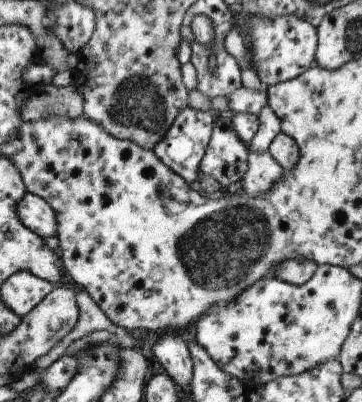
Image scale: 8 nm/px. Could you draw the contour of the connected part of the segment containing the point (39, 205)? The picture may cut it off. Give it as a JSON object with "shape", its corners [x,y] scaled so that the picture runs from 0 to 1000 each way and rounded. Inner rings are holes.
{"shape":[[[75,478],[50,505],[50,537],[66,562],[122,597],[133,590],[157,590],[157,537],[119,493]]]}

